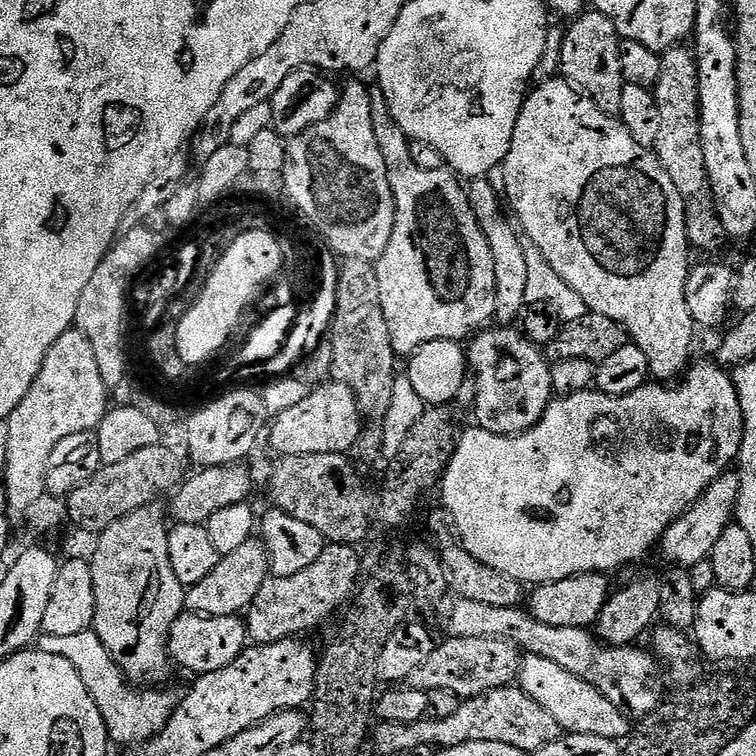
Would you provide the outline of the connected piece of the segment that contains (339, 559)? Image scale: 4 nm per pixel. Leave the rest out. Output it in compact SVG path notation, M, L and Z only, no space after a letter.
M345 544L343 548L332 548L332 551L322 553L317 560L310 562L310 566L306 566L306 570L298 570L298 574L290 574L289 576L272 576L264 581L262 590L258 590L258 594L252 599L252 604L246 609L246 623L248 625L248 638L253 645L257 644L273 644L279 640L287 640L289 638L297 637L299 634L304 634L307 628L312 628L315 624L320 624L327 618L331 612L336 612L340 607L347 605L351 601L352 596L349 593L349 588L352 588L352 582L356 576L356 558L352 552L347 550Z

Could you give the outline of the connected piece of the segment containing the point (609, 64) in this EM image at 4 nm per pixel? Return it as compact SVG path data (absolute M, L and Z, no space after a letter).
M595 10L585 11L571 21L564 45L560 48L561 77L567 78L579 91L589 96L597 108L609 114L619 113L625 86L624 67L620 61L622 39L614 22Z

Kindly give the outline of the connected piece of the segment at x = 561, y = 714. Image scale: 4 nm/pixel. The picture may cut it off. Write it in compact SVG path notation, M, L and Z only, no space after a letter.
M525 655L520 661L518 684L525 694L534 698L534 702L538 702L538 706L542 706L542 710L554 714L565 733L594 734L617 742L623 741L629 735L629 717L616 700L606 698L597 688L570 674L570 670L562 670L562 666L546 658Z

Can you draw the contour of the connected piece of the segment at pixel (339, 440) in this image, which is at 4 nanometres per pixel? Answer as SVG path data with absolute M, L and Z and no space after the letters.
M324 382L313 387L302 402L294 402L289 408L281 407L276 421L271 421L272 448L281 457L306 454L351 453L360 436L362 411L356 394L343 382Z

